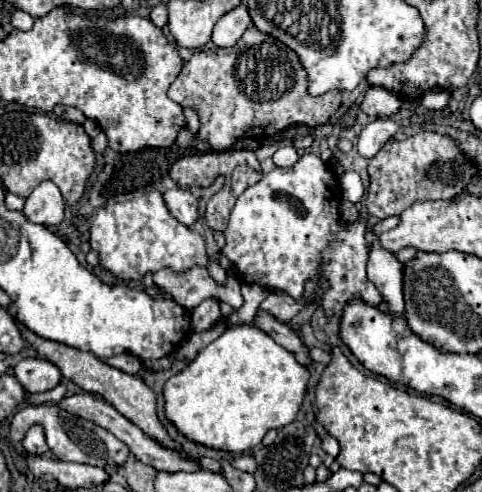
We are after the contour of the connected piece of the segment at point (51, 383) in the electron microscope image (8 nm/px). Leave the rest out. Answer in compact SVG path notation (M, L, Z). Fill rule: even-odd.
M24 358L14 366L16 380L24 386L26 392L46 392L58 386L62 374L54 364L42 358Z

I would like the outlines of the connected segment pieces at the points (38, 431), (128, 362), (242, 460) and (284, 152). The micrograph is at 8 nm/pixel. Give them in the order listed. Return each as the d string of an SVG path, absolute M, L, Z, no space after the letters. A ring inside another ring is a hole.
M34 424L34 426L26 432L22 444L24 444L24 448L26 448L30 454L46 454L46 452L48 452L46 438L44 438L44 430L42 430L40 424Z
M122 354L122 356L112 356L112 358L108 358L106 362L108 362L110 366L114 366L114 368L118 368L118 370L126 372L126 374L138 374L138 370L142 368L140 360L138 360L136 356L132 356L132 354Z
M242 454L242 456L232 460L232 466L242 470L242 472L254 472L254 464L256 464L256 460L250 454Z
M284 146L284 148L276 150L276 154L274 154L272 158L274 158L274 164L276 164L276 166L290 168L290 166L294 166L294 164L298 162L300 156L298 156L298 152L296 152L294 146Z

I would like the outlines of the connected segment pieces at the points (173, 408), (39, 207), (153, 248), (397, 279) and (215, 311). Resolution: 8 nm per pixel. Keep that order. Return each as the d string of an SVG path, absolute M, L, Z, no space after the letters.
M230 326L212 344L208 344L194 362L190 362L180 374L172 376L164 386L166 416L176 428L190 440L228 452L244 452L262 442L270 428L282 428L290 424L304 400L306 386L310 380L308 366L302 366L294 352L288 352L276 344L266 332L256 326Z
M50 180L38 184L34 192L26 198L22 214L34 222L44 226L56 226L64 218L64 200L58 186Z
M156 190L128 202L100 208L90 228L90 246L98 252L100 264L122 280L144 278L146 272L156 272L166 266L182 272L192 266L206 266L208 262L204 238L180 224L168 212L162 194Z
M372 246L368 258L368 278L382 294L388 310L394 318L404 316L404 298L402 298L402 268L404 264L396 256L382 248Z
M206 298L198 308L192 310L192 330L204 332L210 330L210 326L220 320L220 302L216 298Z

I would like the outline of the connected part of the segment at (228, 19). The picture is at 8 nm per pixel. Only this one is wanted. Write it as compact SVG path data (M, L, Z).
M240 4L238 8L230 10L228 14L224 14L224 16L216 22L214 32L212 32L212 42L214 42L216 46L222 46L222 48L234 46L234 44L242 38L244 30L246 30L248 26L252 26L252 20L250 20L250 16L248 16L246 6Z

